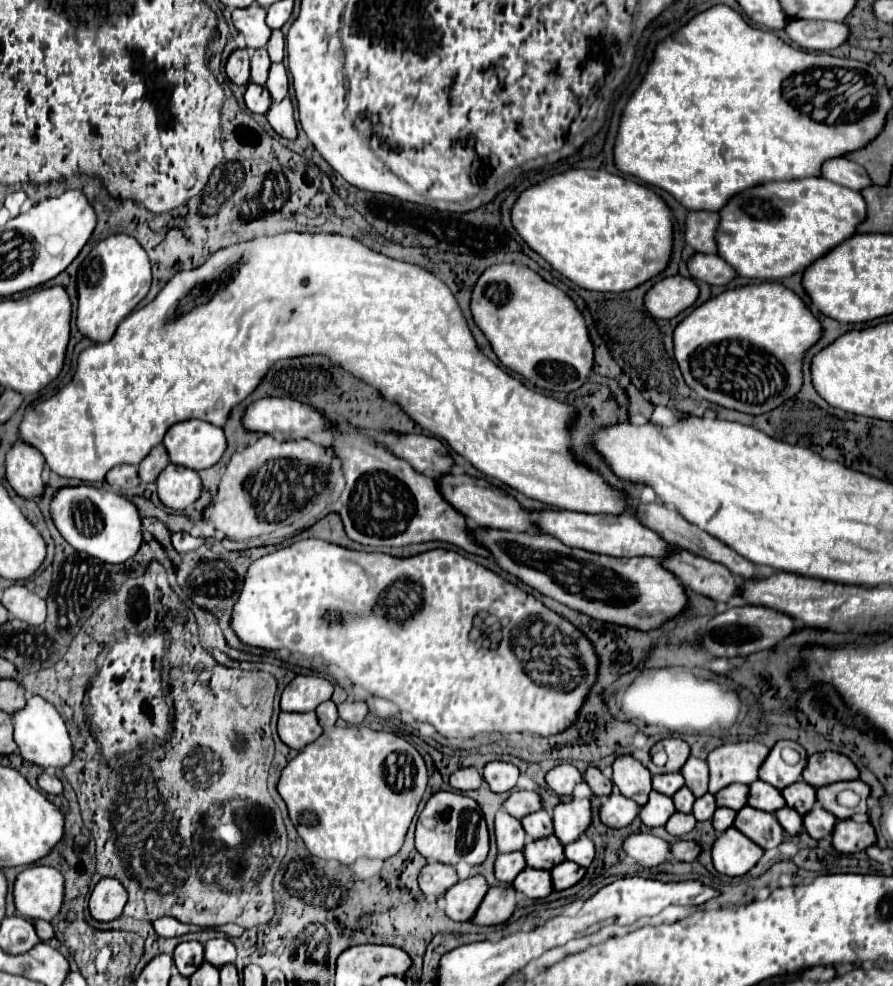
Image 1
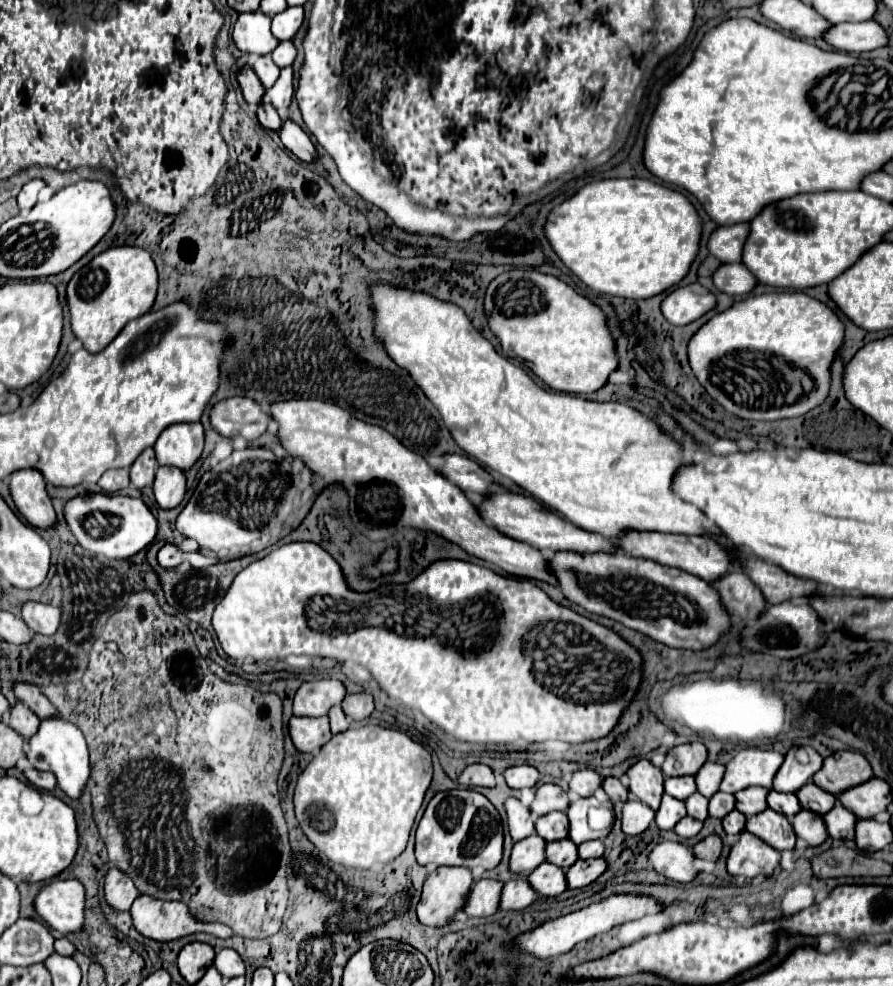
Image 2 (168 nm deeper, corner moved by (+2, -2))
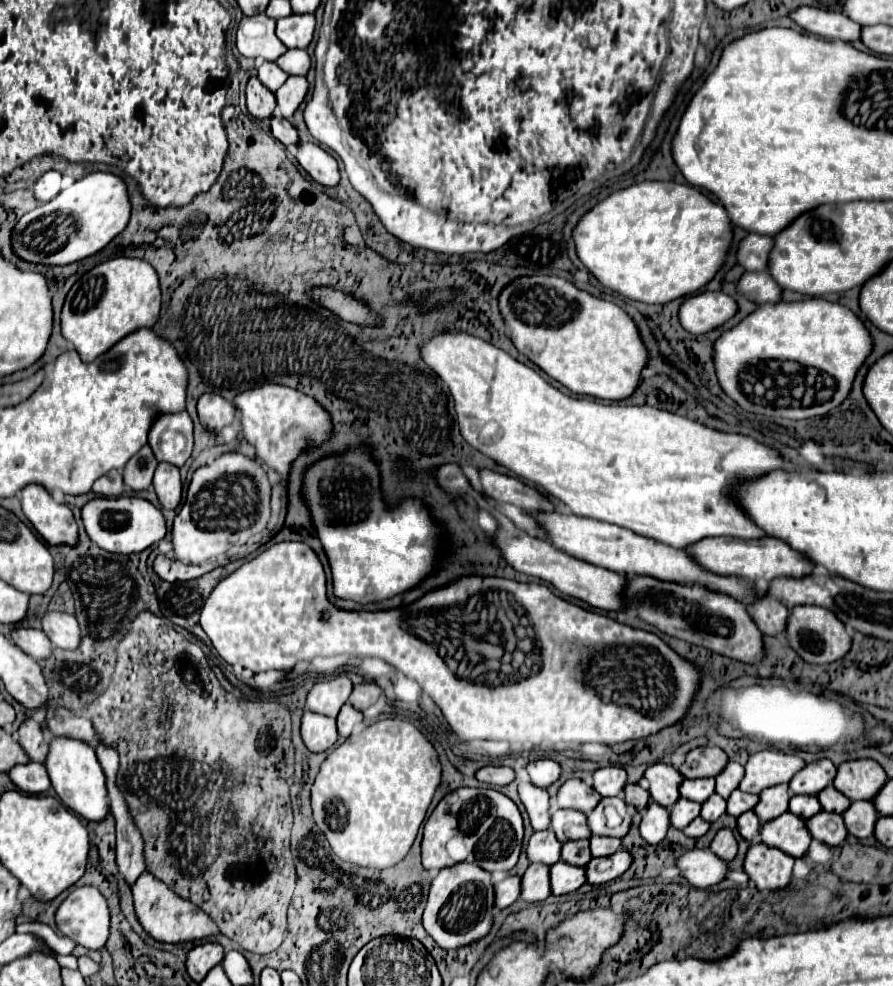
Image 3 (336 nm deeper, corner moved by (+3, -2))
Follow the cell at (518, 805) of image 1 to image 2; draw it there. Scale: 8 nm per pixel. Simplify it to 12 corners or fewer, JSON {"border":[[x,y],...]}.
{"border":[[543,784],[531,804],[535,818],[567,812],[571,794],[557,784]]}

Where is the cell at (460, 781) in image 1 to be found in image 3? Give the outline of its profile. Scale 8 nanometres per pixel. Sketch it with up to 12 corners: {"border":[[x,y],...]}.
{"border":[[484,766],[476,780],[492,786],[506,786],[514,770],[506,766]]}

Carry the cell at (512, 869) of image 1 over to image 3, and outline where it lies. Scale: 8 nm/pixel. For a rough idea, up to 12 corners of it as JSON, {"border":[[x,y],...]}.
{"border":[[552,830],[534,832],[526,856],[530,862],[560,860],[560,842]]}

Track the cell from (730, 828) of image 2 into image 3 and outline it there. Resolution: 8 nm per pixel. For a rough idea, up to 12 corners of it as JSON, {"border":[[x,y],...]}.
{"border":[[754,812],[736,818],[738,832],[748,842],[760,832]]}

